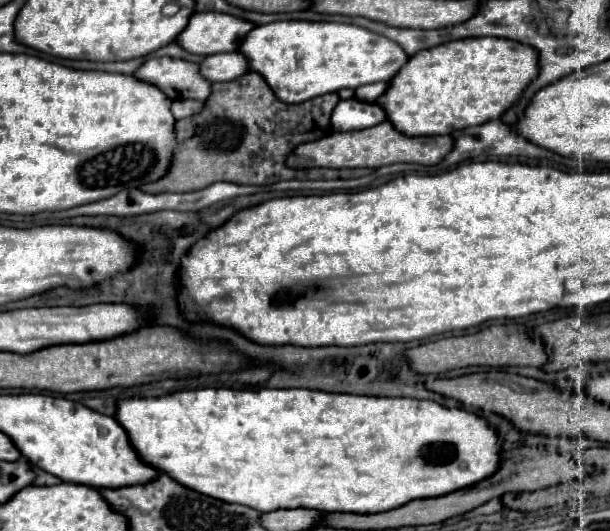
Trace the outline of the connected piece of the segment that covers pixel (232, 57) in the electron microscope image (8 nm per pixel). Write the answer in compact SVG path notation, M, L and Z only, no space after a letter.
M239 50L213 54L203 60L201 72L211 82L227 82L235 80L235 76L243 76L243 72L249 72L249 60Z

